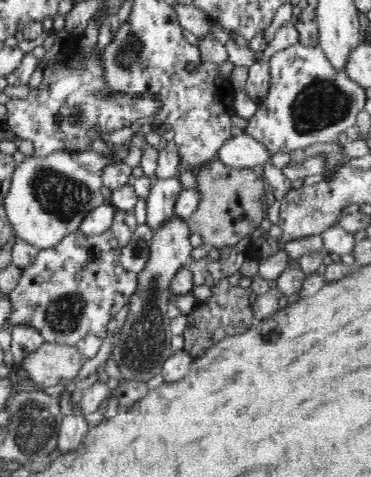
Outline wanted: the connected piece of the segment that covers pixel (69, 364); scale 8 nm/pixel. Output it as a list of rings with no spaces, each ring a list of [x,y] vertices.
[[[44,342],[21,368],[31,380],[42,387],[56,386],[62,380],[66,380],[66,386],[70,387],[70,382],[80,376],[84,363],[82,354],[78,353],[75,346]]]

